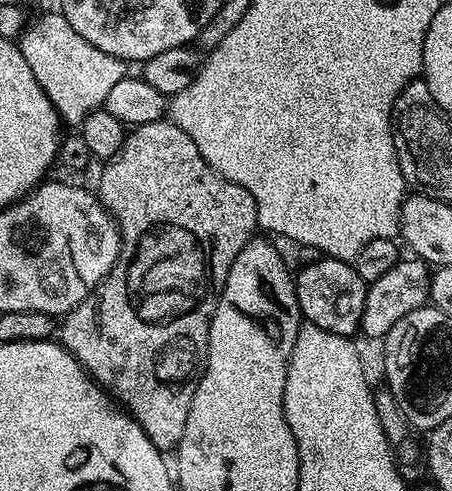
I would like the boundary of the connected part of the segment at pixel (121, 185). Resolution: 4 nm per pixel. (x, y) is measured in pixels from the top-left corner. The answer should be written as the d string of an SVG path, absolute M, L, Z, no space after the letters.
M167 119L135 125L125 135L124 144L118 150L118 154L107 161L100 168L100 172L98 199L104 205L104 209L112 215L117 228L120 229L120 257L116 259L116 265L110 270L106 279L73 312L69 312L67 316L63 317L61 324L64 325L61 328L59 325L58 340L64 345L66 351L84 367L84 371L102 386L105 393L111 394L113 397L116 395L125 404L123 407L127 409L132 419L144 429L153 446L159 448L161 453L168 454L180 446L186 414L190 410L192 395L197 386L196 379L198 373L203 369L206 359L208 327L216 309L216 301L230 274L230 266L234 262L234 258L238 258L240 251L246 247L249 240L253 239L255 232L252 231L257 231L256 200L242 186L230 182L215 172L202 158L198 146L194 146L190 134L186 134L177 124L171 123Z

